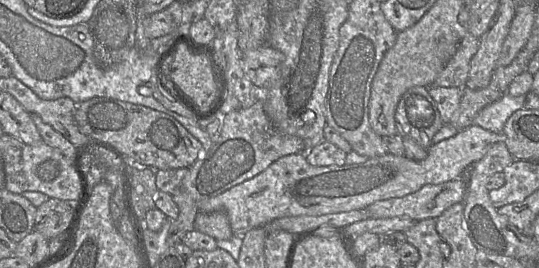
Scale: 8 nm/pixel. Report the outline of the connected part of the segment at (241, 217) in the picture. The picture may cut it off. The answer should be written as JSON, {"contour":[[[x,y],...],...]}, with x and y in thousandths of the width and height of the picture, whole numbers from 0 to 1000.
{"contour":[[[874,463],[866,478],[853,481],[846,504],[801,537],[792,556],[792,586],[781,601],[716,571],[709,582],[683,590],[666,612],[579,619],[570,601],[568,575],[538,575],[514,593],[469,664],[386,746],[367,750],[365,776],[367,791],[377,795],[417,791],[434,881],[453,881],[462,858],[495,840],[516,813],[555,802],[588,806],[675,780],[698,750],[740,739],[768,720],[787,690],[818,687],[853,664],[868,623],[876,623],[879,608],[896,590],[913,537],[928,522],[933,522],[931,493],[918,496]]]}

